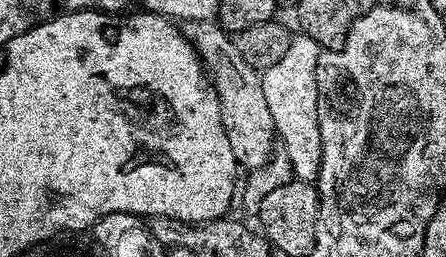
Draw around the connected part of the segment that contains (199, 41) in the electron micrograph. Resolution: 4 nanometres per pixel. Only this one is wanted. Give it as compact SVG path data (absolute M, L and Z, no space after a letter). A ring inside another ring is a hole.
M185 21L182 33L199 54L200 64L212 83L212 89L220 97L220 115L224 120L226 140L230 140L230 152L234 152L237 163L245 171L262 168L277 149L278 133L262 92L261 71L250 68L250 64L242 60L242 52L238 52L233 35L215 21Z

